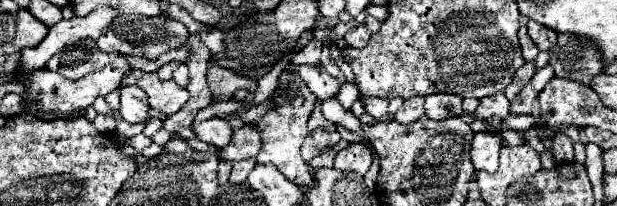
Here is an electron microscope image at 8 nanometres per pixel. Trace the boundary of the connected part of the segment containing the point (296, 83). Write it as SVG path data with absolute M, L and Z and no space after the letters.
M282 73L280 75L280 87L286 89L286 95L272 95L272 99L276 101L276 107L272 111L268 111L262 119L258 119L256 127L262 129L262 151L258 153L256 161L260 165L264 163L272 163L280 173L286 175L288 181L298 183L302 189L310 189L314 185L314 177L310 175L310 167L302 161L300 157L300 145L306 139L308 131L306 131L306 121L310 117L310 113L316 107L316 95L310 93L308 85L296 75L296 73Z

